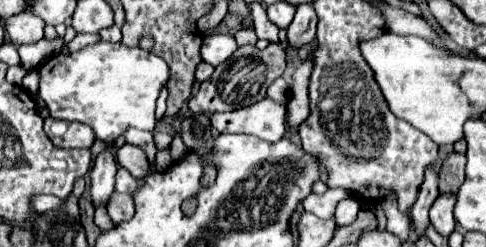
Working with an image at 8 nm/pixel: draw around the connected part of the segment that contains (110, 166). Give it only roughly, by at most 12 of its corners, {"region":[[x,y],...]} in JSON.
{"region":[[111,150],[91,170],[93,204],[107,202],[115,188],[117,162]]}

